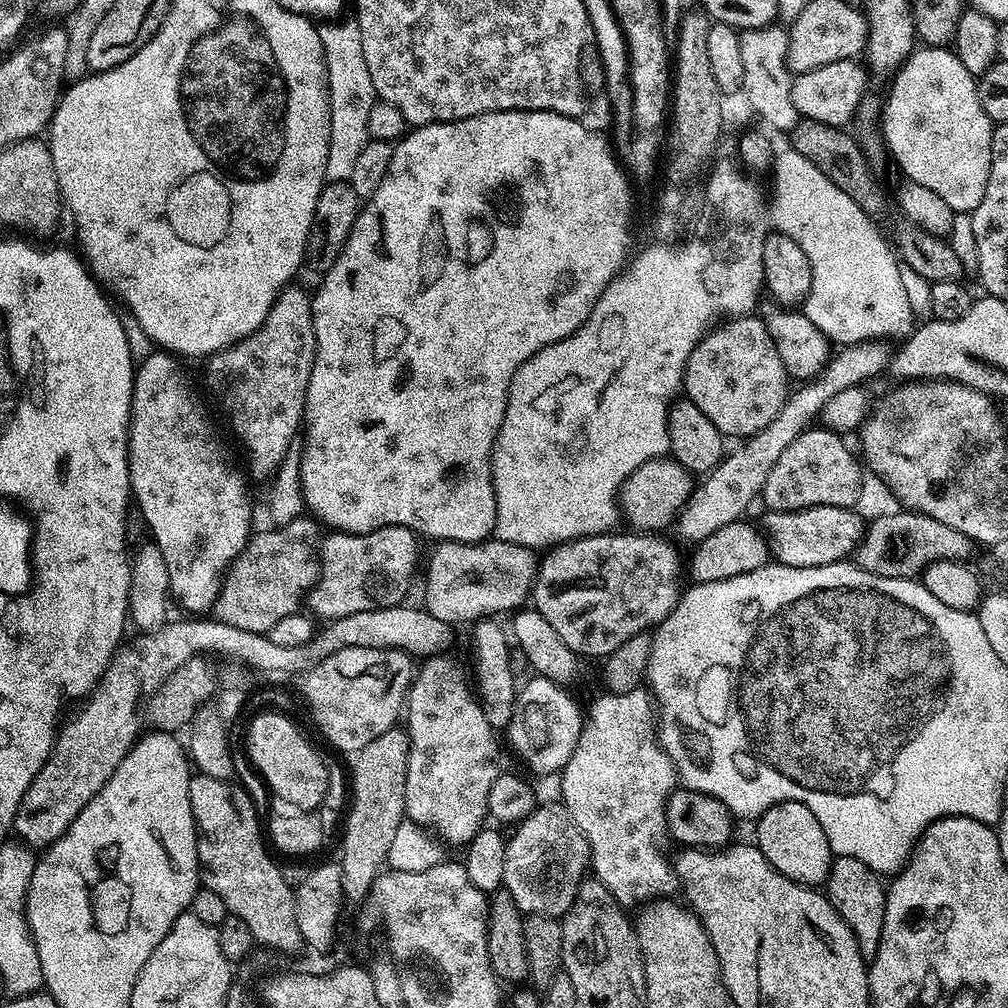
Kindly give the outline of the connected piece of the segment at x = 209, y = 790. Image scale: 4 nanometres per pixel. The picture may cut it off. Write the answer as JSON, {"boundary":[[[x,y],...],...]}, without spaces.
{"boundary":[[[196,774],[190,782],[190,806],[196,823],[203,887],[214,890],[226,902],[229,913],[246,922],[257,945],[265,944],[276,952],[303,949],[305,942],[298,930],[293,885],[288,885],[287,878],[272,861],[273,853],[262,835],[261,817],[260,820],[256,817],[256,804],[248,797],[247,790],[232,780]]]}

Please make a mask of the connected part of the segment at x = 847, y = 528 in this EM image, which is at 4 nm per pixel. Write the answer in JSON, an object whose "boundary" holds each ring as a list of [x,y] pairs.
{"boundary":[[[814,506],[803,508],[797,512],[772,512],[767,535],[770,537],[770,552],[779,563],[795,568],[813,568],[847,561],[860,547],[861,540],[866,533],[866,520],[852,508],[839,508],[838,506]]]}

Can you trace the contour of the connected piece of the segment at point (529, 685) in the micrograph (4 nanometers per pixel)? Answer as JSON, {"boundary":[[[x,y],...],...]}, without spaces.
{"boundary":[[[533,675],[531,679],[517,691],[506,734],[513,750],[530,771],[540,776],[551,772],[559,774],[564,771],[566,762],[570,762],[586,720],[567,687],[550,682],[544,676]]]}

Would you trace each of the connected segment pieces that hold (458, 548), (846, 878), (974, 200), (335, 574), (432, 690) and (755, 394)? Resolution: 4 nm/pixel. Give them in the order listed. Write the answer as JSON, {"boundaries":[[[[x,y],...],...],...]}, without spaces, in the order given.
{"boundaries":[[[[495,538],[474,544],[446,540],[435,547],[428,560],[422,601],[434,618],[442,618],[442,622],[453,626],[472,626],[477,621],[499,617],[499,612],[515,613],[523,605],[520,603],[531,597],[538,567],[533,549]]],[[[836,856],[826,881],[828,901],[856,935],[856,940],[860,943],[860,953],[868,962],[876,957],[878,942],[882,938],[882,922],[886,914],[886,884],[880,880],[883,880],[881,873],[870,870],[866,862],[858,862],[858,858],[853,856]]],[[[920,46],[900,65],[900,70],[895,73],[892,82],[892,89],[888,92],[888,102],[884,106],[884,136],[882,135],[882,138],[886,143],[887,151],[890,153],[890,156],[896,159],[897,166],[908,175],[905,177],[911,183],[934,190],[934,194],[940,195],[946,201],[946,206],[950,206],[953,212],[966,212],[970,214],[976,209],[978,202],[982,202],[982,194],[986,194],[986,182],[990,178],[992,130],[994,127],[992,119],[986,114],[986,110],[982,110],[982,102],[978,102],[978,94],[976,93],[977,77],[972,76],[970,70],[966,70],[966,66],[962,66],[962,62],[956,57],[956,53],[951,47],[929,48],[927,46]]],[[[386,526],[373,532],[333,531],[319,541],[320,573],[306,595],[306,608],[313,617],[331,622],[361,610],[399,608],[416,572],[417,533],[402,526]]],[[[441,654],[427,657],[419,665],[411,682],[406,699],[406,731],[408,733],[408,769],[406,770],[406,794],[404,811],[407,819],[417,828],[427,830],[445,845],[466,846],[485,827],[489,815],[487,799],[490,786],[494,786],[498,775],[496,768],[497,729],[487,721],[483,706],[474,695],[469,673],[452,657]]],[[[743,314],[720,323],[705,331],[703,340],[694,346],[684,367],[682,392],[726,438],[755,436],[774,422],[788,401],[790,377],[761,317]]]]}

